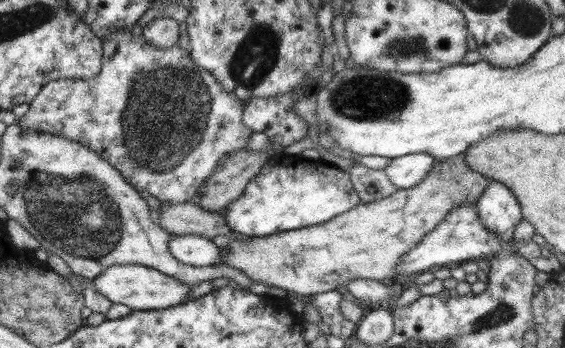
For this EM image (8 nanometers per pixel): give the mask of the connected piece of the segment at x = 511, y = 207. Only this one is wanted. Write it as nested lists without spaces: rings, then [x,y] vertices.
[[[487,182],[486,188],[476,199],[475,213],[486,230],[500,235],[522,220],[520,207],[514,195],[502,183]]]

